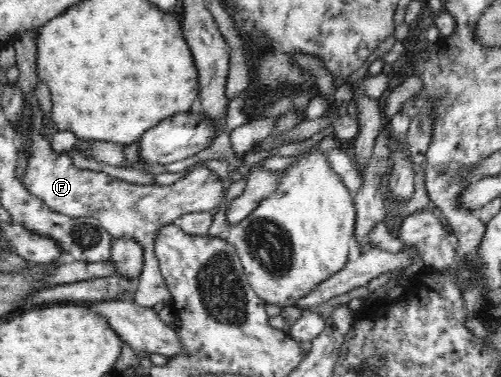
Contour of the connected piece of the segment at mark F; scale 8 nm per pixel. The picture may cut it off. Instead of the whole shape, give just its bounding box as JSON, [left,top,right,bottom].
[22,132,227,327]

